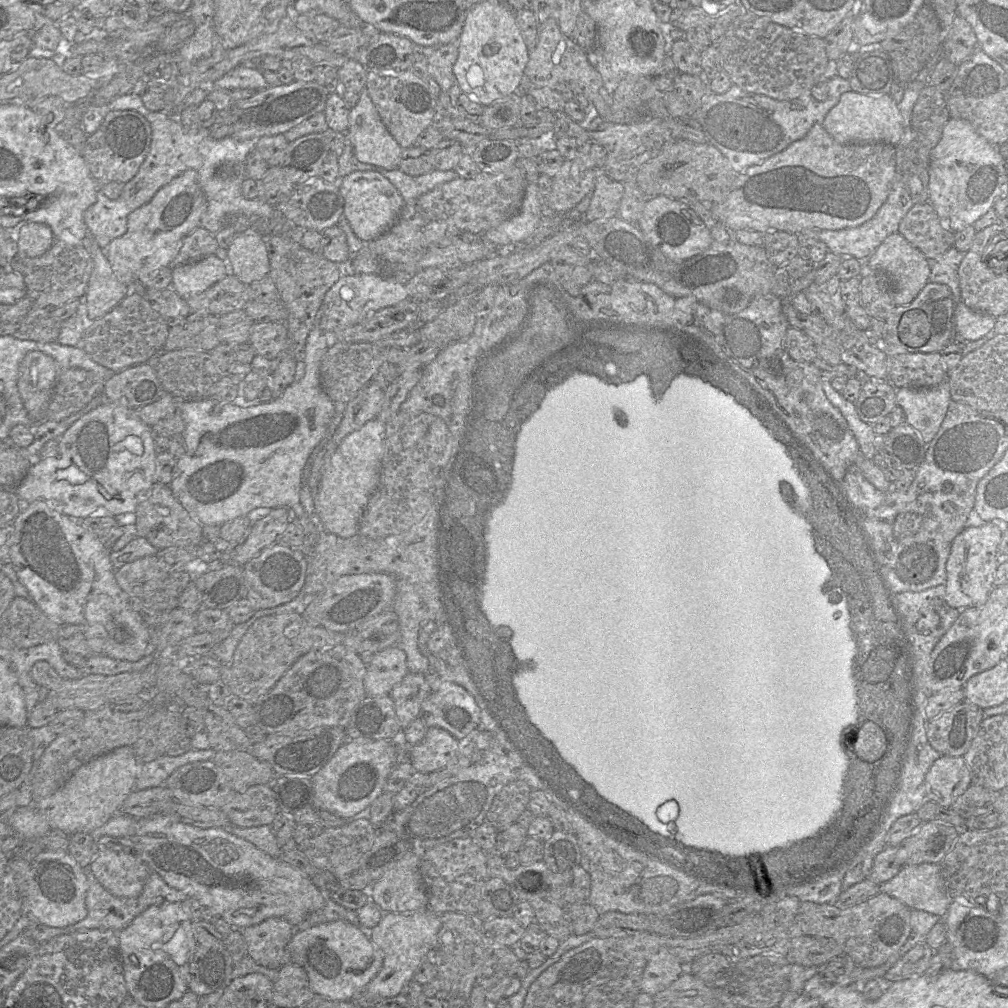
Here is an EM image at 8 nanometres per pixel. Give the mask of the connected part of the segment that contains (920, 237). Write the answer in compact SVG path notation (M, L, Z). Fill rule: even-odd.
M929 202L913 204L901 220L898 233L927 259L934 258L953 246L955 235L955 232L941 223Z

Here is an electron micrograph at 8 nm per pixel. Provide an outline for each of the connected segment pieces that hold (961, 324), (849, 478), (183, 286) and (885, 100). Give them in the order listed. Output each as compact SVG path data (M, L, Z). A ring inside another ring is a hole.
M961 300L957 301L953 312L954 331L968 341L974 341L992 333L995 318L989 314L974 311Z
M855 467L848 469L839 484L856 510L874 509L882 504L886 496L886 492L873 486Z
M215 255L173 266L171 287L183 298L203 292L228 274L227 263Z
M849 90L841 95L821 125L840 144L880 142L895 146L903 135L903 118L890 94L873 96Z

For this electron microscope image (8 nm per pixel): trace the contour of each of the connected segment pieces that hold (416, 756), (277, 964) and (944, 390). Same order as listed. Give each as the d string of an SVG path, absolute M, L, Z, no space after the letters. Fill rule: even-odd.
M428 727L423 740L410 748L410 765L416 772L430 774L443 769L456 755L459 741L449 732Z
M271 917L258 924L241 929L247 955L257 964L280 969L288 962L287 945L296 932L289 922Z
M947 380L924 389L896 388L896 404L904 410L906 423L918 431L925 444L937 434L951 400Z

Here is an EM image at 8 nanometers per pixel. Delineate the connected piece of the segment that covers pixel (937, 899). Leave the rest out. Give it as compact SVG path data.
M935 864L904 866L879 889L910 910L925 911L939 917L945 917L951 903L940 865Z

